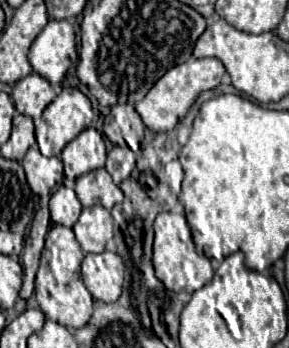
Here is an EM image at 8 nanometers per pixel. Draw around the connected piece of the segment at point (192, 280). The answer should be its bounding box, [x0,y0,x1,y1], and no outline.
[153,213,213,293]

